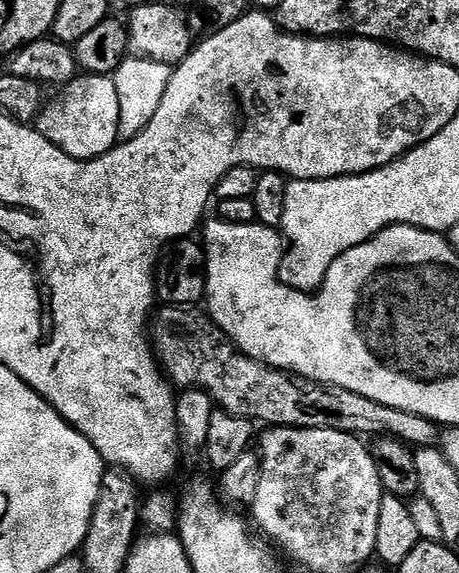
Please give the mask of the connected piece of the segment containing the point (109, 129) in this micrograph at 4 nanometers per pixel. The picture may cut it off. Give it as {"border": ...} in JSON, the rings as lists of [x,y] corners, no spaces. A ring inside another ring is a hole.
{"border":[[[83,73],[73,78],[60,93],[47,102],[36,119],[36,128],[49,142],[56,144],[68,156],[98,158],[114,149],[119,141],[120,96],[116,96],[113,77]],[[62,94],[62,95],[61,95]]]}

